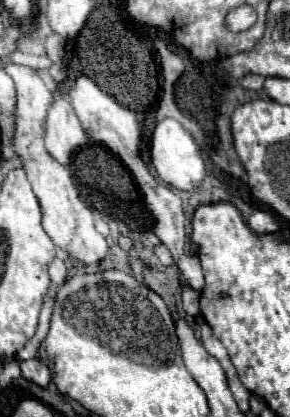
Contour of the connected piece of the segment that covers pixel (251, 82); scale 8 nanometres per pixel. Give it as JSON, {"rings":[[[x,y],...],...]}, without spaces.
{"rings":[[[249,74],[249,76],[245,76],[245,78],[241,80],[241,86],[243,86],[245,90],[251,90],[251,92],[259,92],[259,90],[263,90],[263,82],[265,82],[265,78],[263,78],[263,76],[257,76],[257,74]]]}

